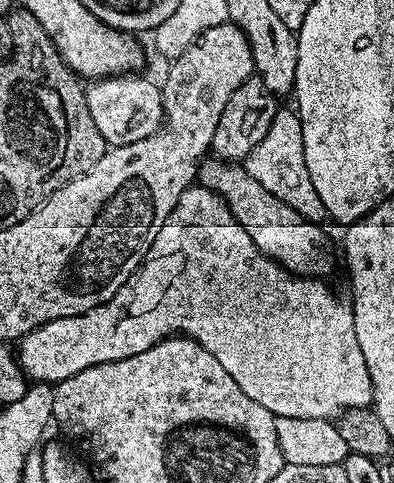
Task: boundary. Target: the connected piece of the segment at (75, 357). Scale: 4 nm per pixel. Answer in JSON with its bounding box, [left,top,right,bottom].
[18,186,373,420]

